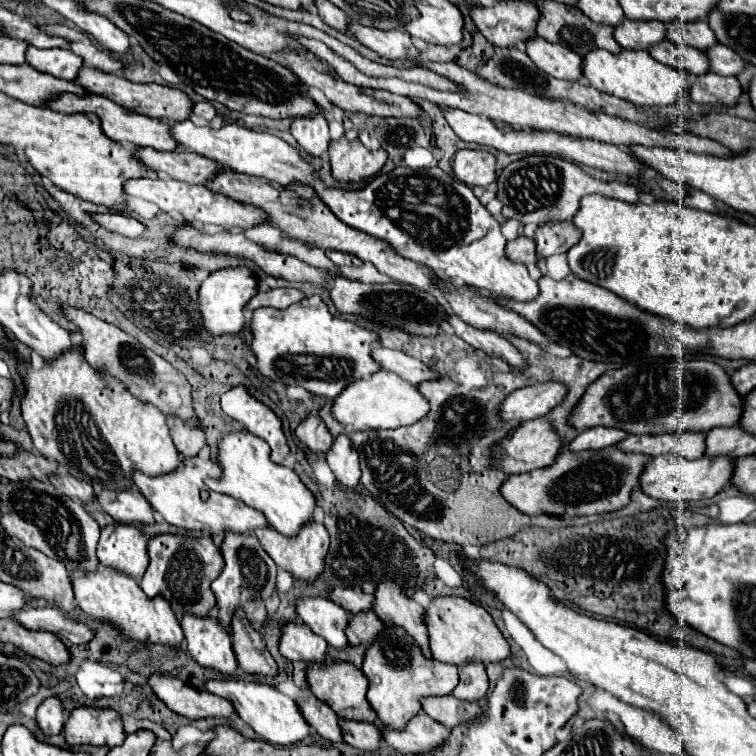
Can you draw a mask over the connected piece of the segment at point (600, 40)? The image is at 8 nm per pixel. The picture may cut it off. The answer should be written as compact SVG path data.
M537 1L537 7L541 11L541 19L537 25L539 37L543 37L551 43L559 43L559 45L579 53L581 57L585 57L585 53L589 53L593 49L607 49L611 53L621 53L621 47L613 37L613 27L605 27L601 23L591 21L581 9L563 5L563 3L555 3L555 1Z

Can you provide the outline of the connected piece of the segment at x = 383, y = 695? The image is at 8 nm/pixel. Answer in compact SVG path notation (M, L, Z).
M385 627L385 631L367 649L363 673L369 679L367 699L371 707L377 711L379 721L389 729L405 729L407 721L411 721L411 717L415 717L421 711L423 697L451 695L455 685L459 683L455 665L427 661L421 655L415 641L399 627Z

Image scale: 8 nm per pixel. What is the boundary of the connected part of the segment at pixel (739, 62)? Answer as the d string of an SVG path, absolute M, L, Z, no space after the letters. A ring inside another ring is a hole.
M713 45L711 49L705 51L707 57L709 57L709 63L711 63L711 71L713 73L719 73L723 77L727 75L739 75L743 69L745 69L745 61L733 51L733 49L727 49L725 45Z

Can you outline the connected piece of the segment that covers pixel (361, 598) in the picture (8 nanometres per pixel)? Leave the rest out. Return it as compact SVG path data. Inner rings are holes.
M333 589L329 599L347 609L349 613L365 613L373 609L375 595L369 595L361 589Z

